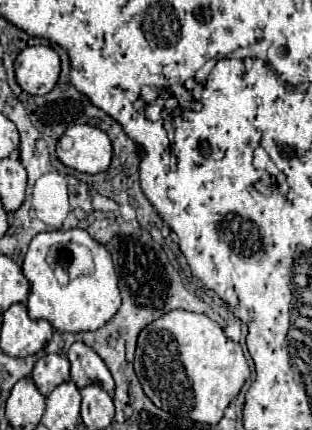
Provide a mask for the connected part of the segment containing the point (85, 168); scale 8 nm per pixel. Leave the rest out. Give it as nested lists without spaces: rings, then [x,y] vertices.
[[[71,126],[57,142],[57,158],[65,166],[87,174],[107,170],[111,152],[109,136],[93,126]]]

